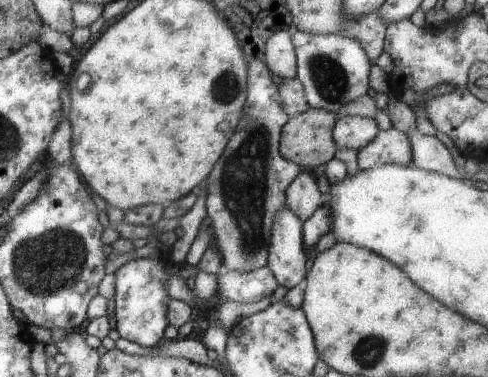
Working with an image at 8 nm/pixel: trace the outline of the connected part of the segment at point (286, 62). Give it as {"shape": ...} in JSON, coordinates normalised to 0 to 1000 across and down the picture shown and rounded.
{"shape":[[[570,82],[545,114],[545,170],[559,196],[590,212],[609,202],[609,156],[598,90]]]}

